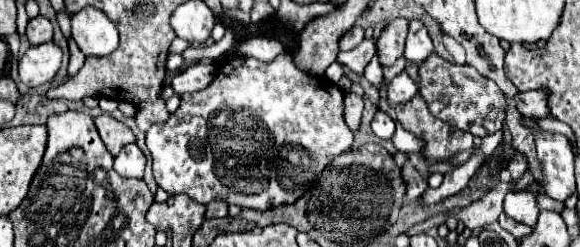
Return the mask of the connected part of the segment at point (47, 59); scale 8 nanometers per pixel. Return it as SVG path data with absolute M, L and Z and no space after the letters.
M54 42L32 46L20 58L18 64L20 80L30 88L38 88L46 82L52 82L52 78L60 68L60 60L62 60L62 52Z

